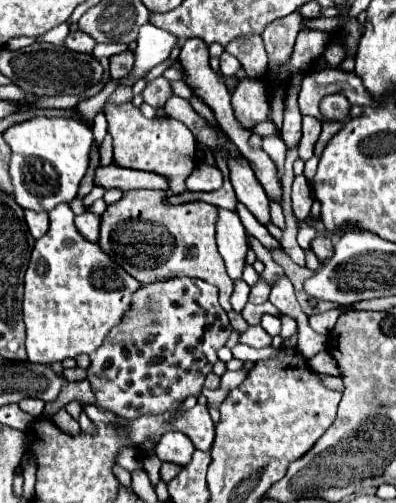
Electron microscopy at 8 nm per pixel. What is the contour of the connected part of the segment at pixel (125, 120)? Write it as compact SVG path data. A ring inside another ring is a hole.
M126 103L122 107L106 105L106 119L108 133L114 139L114 161L120 167L164 175L168 179L168 191L172 195L186 191L186 179L198 165L198 145L192 131L184 123L170 117L146 119L132 103Z

